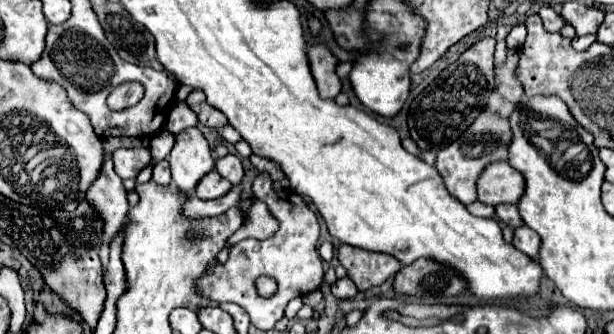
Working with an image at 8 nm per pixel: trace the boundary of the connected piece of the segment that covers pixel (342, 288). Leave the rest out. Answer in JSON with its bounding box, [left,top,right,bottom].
[332,277,358,299]

